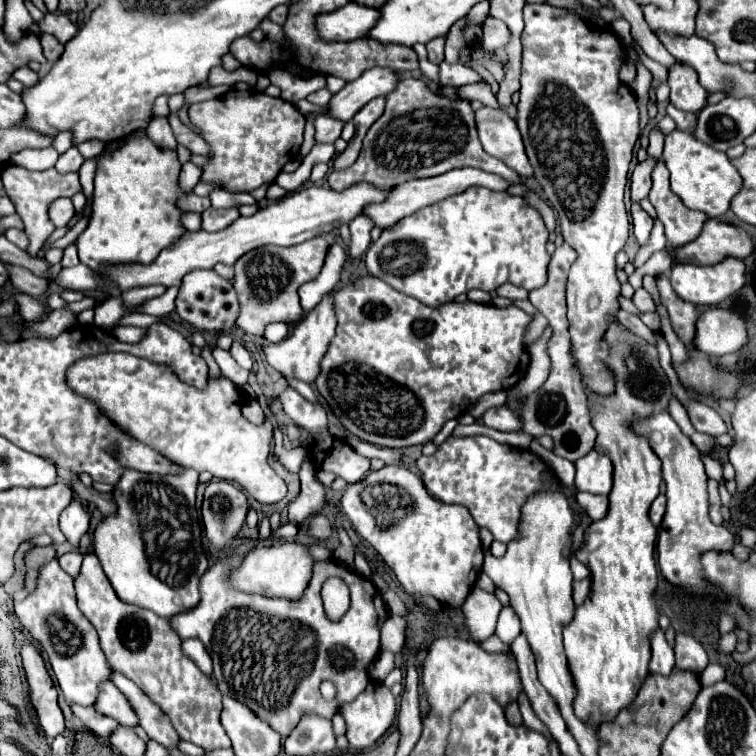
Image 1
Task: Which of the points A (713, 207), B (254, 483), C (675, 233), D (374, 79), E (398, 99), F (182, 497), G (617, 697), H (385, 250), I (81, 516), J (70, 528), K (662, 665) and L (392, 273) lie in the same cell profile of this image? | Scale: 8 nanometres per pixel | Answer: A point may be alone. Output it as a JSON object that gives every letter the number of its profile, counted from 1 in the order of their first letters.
{"A":1,"B":2,"C":3,"D":4,"E":5,"F":6,"G":7,"H":8,"I":9,"J":9,"K":10,"L":8}

